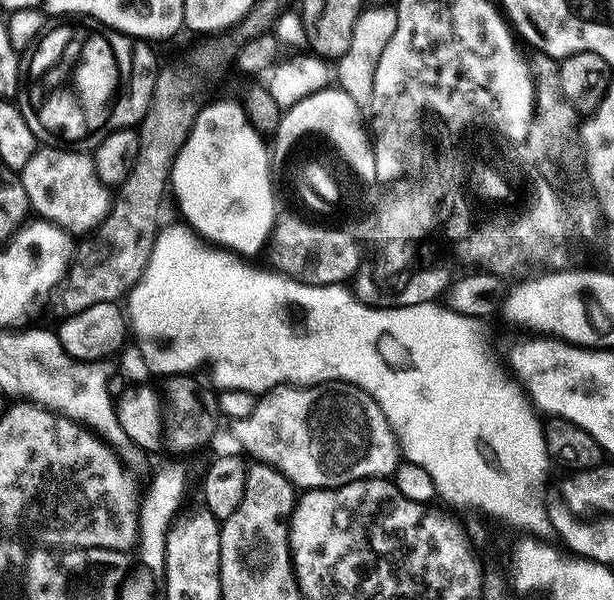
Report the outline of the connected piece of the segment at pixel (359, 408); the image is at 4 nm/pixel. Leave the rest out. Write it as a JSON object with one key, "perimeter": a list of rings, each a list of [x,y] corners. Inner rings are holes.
{"perimeter":[[[327,381],[325,385],[308,385],[305,387],[278,385],[275,389],[269,389],[268,392],[258,397],[258,402],[252,411],[252,415],[235,420],[232,426],[234,426],[234,437],[238,440],[239,447],[243,449],[243,451],[241,450],[243,454],[251,453],[254,456],[253,460],[255,462],[271,465],[273,469],[278,469],[295,487],[302,491],[333,488],[336,485],[342,485],[343,482],[351,480],[351,478],[390,475],[390,472],[397,467],[398,461],[400,462],[398,441],[394,437],[394,432],[390,429],[390,424],[386,422],[384,411],[380,411],[380,407],[365,391],[360,387],[350,384],[348,381]]]}

